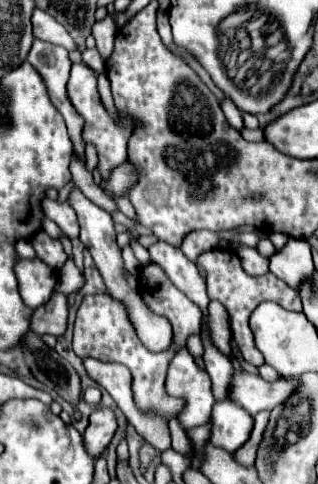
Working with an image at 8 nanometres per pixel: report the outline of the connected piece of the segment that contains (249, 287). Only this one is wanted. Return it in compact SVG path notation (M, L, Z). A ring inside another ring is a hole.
M213 249L213 251L205 251L203 255L199 255L197 259L199 265L205 267L207 271L207 293L209 299L217 299L226 307L233 325L233 338L245 361L251 365L261 365L263 363L263 355L257 351L255 341L253 341L253 333L249 329L249 317L255 311L255 307L263 301L273 301L277 305L281 305L287 311L301 311L301 301L297 297L297 291L291 289L285 281L277 279L273 273L267 273L263 277L249 277L239 263L239 257L233 251L223 251L223 249Z

